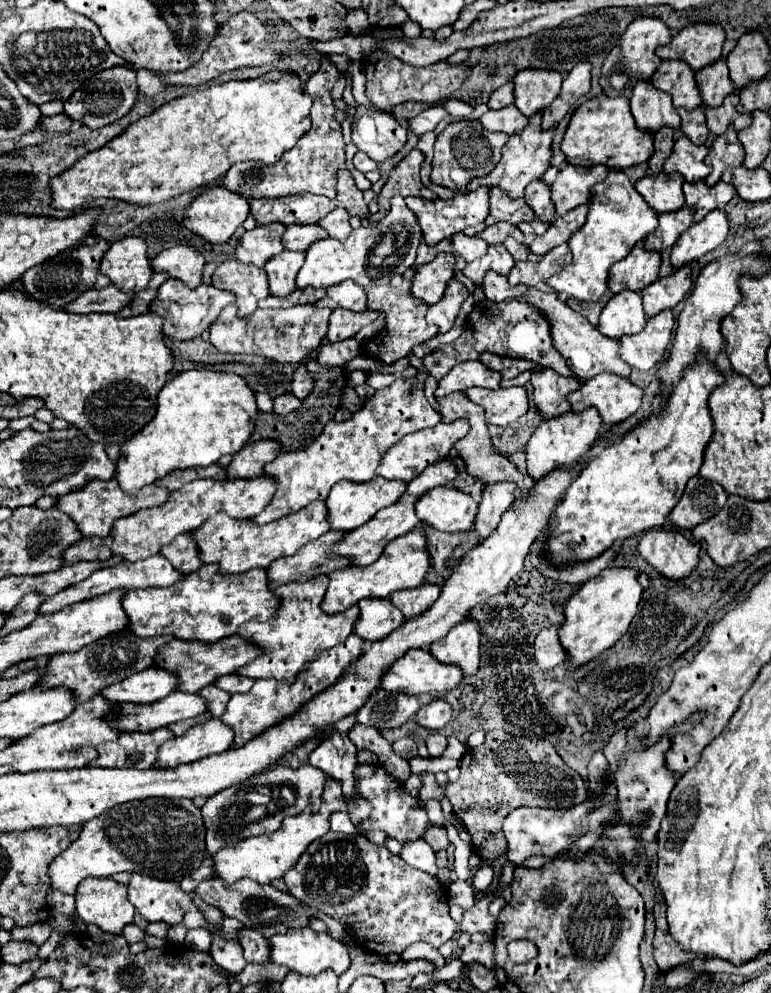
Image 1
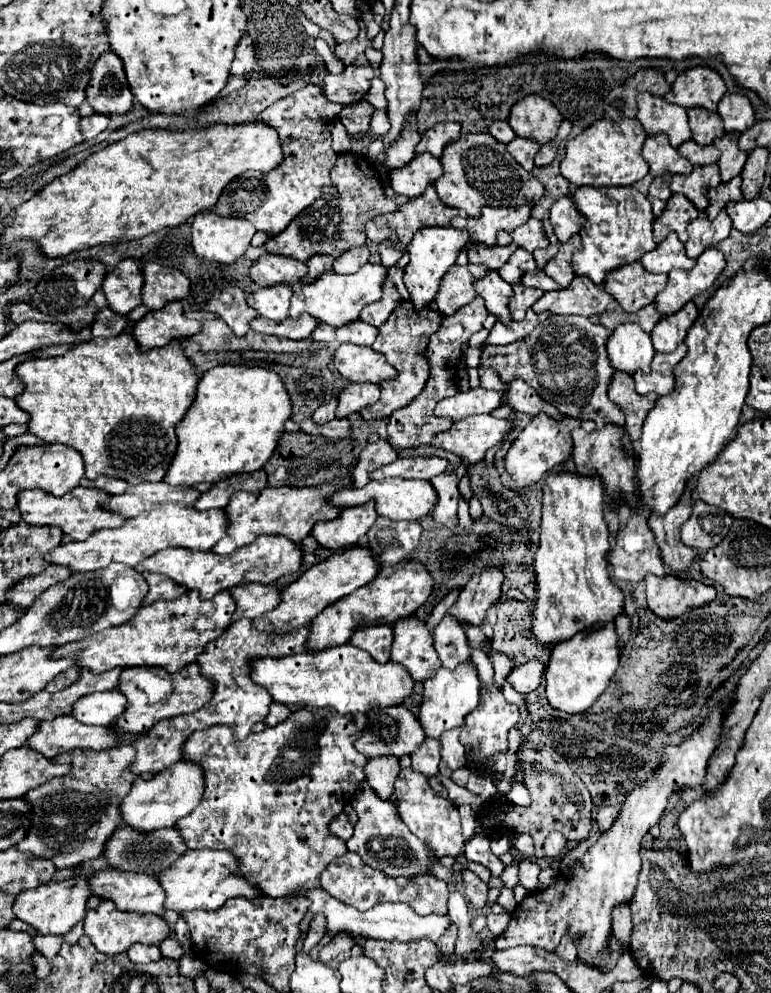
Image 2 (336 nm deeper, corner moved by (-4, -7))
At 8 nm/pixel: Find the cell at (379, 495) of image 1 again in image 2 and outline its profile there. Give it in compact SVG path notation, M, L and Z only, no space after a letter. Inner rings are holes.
M366 502L362 506L344 508L338 514L338 518L330 522L316 522L312 528L312 536L322 548L346 550L366 538L376 518L378 514L372 502Z

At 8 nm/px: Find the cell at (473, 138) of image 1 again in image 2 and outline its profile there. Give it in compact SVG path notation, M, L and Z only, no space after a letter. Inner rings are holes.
M488 132L462 134L462 138L446 146L440 162L444 174L434 182L440 200L446 206L466 210L470 218L478 218L484 206L516 208L528 202L536 204L544 196L544 186L508 154L506 144L496 142Z

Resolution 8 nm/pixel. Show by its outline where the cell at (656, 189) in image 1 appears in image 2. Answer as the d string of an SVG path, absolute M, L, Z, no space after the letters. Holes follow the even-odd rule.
M672 194L668 200L666 210L662 212L660 218L654 220L654 240L662 242L668 232L676 232L680 242L688 240L686 226L698 216L700 212L694 208L694 204L682 196L682 194Z

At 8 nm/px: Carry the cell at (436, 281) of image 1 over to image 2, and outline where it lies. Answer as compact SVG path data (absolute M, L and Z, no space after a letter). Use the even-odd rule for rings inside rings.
M454 264L442 278L442 286L436 296L438 310L444 316L450 316L464 304L472 302L472 298L476 298L474 282L484 278L484 274L488 274L488 270L490 268L486 268L486 266L472 266L472 264L458 266L458 264Z

